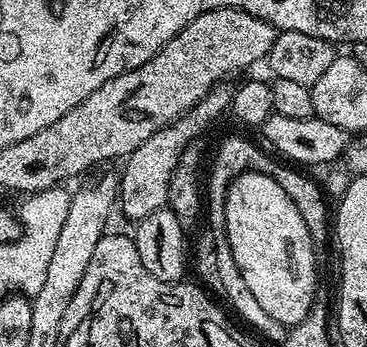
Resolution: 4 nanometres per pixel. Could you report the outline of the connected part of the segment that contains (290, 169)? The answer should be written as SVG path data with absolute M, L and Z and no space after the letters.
M230 135L218 147L218 152L214 155L214 164L210 167L210 180L204 183L204 211L208 216L208 227L226 227L226 218L224 217L224 209L226 208L226 198L228 197L228 189L230 182L243 170L262 171L265 175L273 175L274 179L280 185L280 189L284 189L284 193L288 193L288 197L292 197L292 201L296 205L296 209L300 209L300 217L304 219L314 219L314 233L312 239L324 239L331 242L332 239L332 215L328 210L326 212L326 199L323 188L318 188L306 174L297 166L287 165L285 162L278 161L275 165L268 156L262 155L262 151L250 139L245 139L242 135Z

